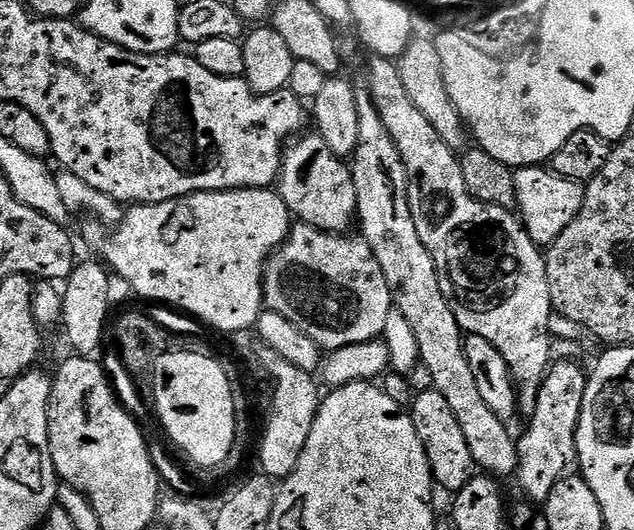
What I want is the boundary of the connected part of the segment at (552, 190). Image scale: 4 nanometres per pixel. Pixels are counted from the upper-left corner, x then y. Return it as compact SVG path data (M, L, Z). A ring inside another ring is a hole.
M544 166L517 168L513 171L514 190L516 191L516 208L530 238L537 246L547 246L578 218L584 205L585 185L578 180L562 178L557 172Z

